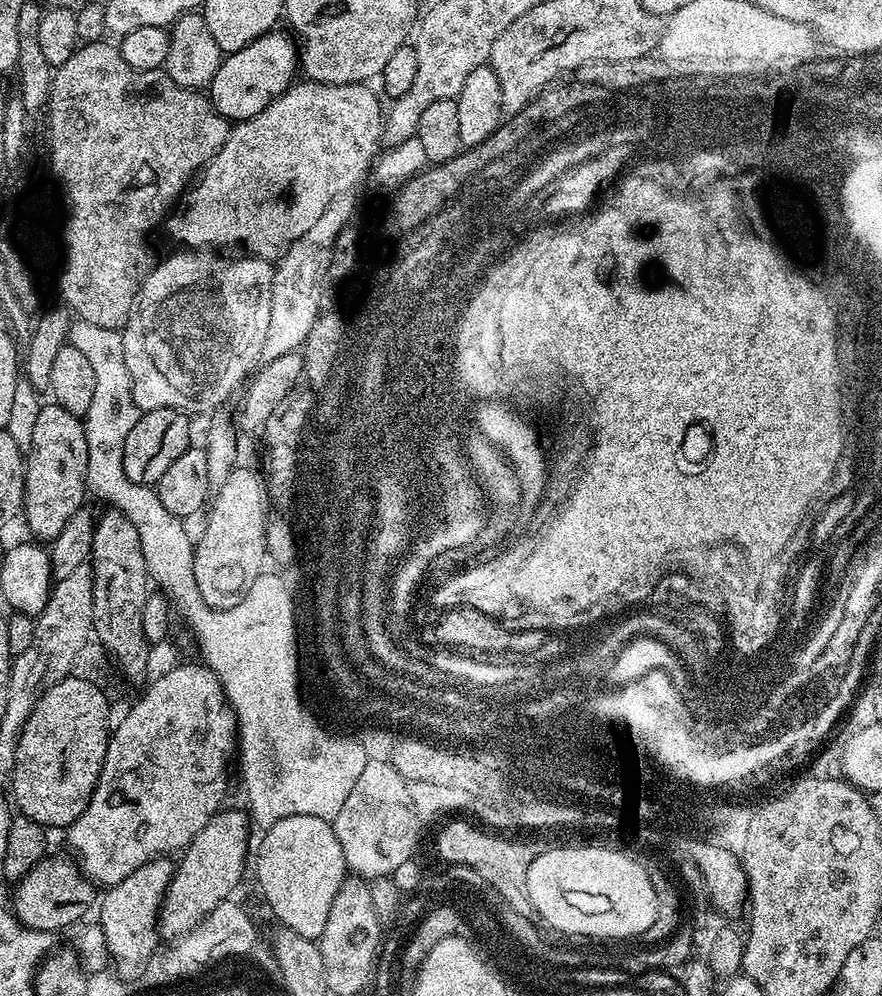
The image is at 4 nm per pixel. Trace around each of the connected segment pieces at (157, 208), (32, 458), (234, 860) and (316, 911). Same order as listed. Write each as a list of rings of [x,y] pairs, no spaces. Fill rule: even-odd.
[[[84,42],[75,52],[66,58],[55,69],[52,78],[52,88],[49,90],[49,100],[46,107],[48,124],[46,130],[53,136],[53,148],[56,148],[56,169],[60,172],[67,197],[70,198],[71,221],[70,231],[67,233],[67,268],[64,268],[64,289],[58,292],[59,299],[70,309],[73,317],[86,323],[104,328],[123,329],[132,315],[134,297],[140,290],[140,282],[149,271],[148,264],[148,235],[156,227],[165,223],[166,217],[173,211],[174,205],[185,195],[186,189],[193,183],[194,177],[222,150],[230,131],[230,121],[217,112],[211,99],[203,91],[194,88],[183,88],[174,82],[162,70],[134,70],[126,66],[120,57],[119,47],[115,43]]]
[[[55,402],[41,403],[38,418],[35,421],[33,449],[26,457],[24,470],[24,507],[22,520],[28,523],[35,539],[40,542],[51,542],[58,534],[62,534],[62,526],[70,522],[70,518],[80,508],[85,507],[87,489],[87,446],[84,421],[79,416],[70,414],[62,405]]]
[[[225,807],[216,812],[202,830],[183,849],[172,873],[172,881],[164,895],[164,904],[160,908],[158,931],[161,937],[177,938],[194,930],[211,914],[215,907],[229,899],[232,891],[240,884],[244,876],[244,859],[249,859],[248,826],[250,817],[247,811]]]
[[[292,816],[282,818],[269,826],[260,840],[260,849],[255,849],[256,880],[260,883],[260,892],[268,903],[268,908],[280,919],[285,928],[302,934],[302,938],[319,941],[322,930],[326,930],[326,918],[330,918],[330,906],[334,894],[344,885],[349,866],[344,861],[344,850],[334,834],[331,823],[318,817]]]

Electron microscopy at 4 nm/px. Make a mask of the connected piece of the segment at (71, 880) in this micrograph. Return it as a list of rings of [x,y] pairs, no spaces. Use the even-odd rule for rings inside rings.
[[[45,855],[22,879],[15,881],[10,908],[16,919],[27,928],[56,934],[59,928],[68,928],[87,914],[94,885],[81,872],[75,859],[52,855]]]

